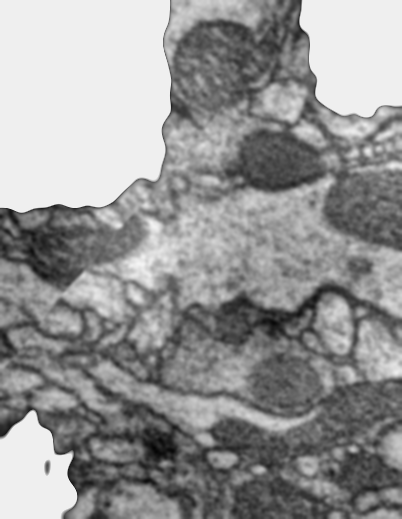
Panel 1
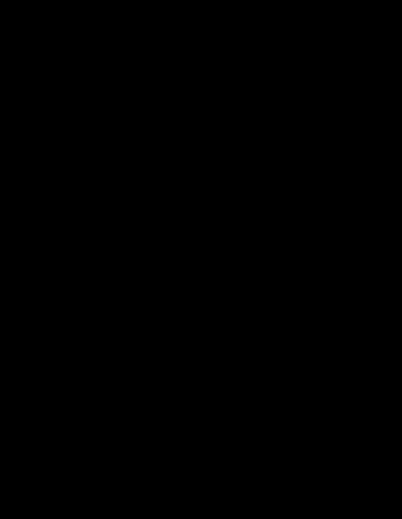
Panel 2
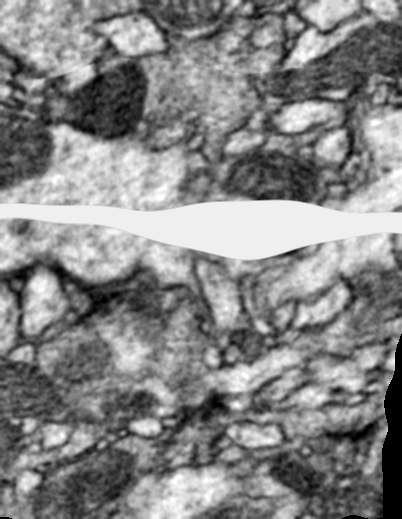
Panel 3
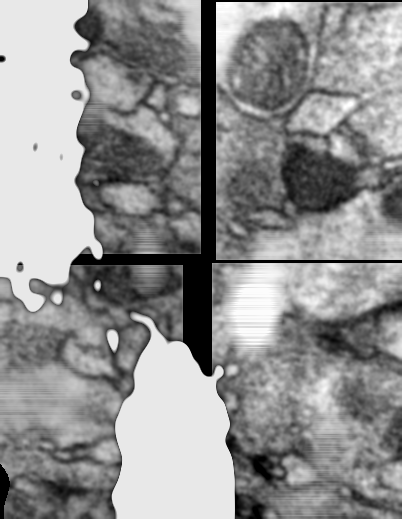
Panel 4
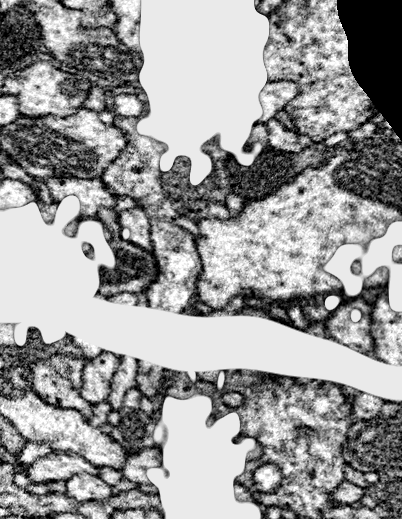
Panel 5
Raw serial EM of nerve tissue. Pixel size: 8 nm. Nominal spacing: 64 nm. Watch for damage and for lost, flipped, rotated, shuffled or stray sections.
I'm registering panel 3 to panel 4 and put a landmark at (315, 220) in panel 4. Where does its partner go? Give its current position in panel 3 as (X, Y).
(116, 150)

